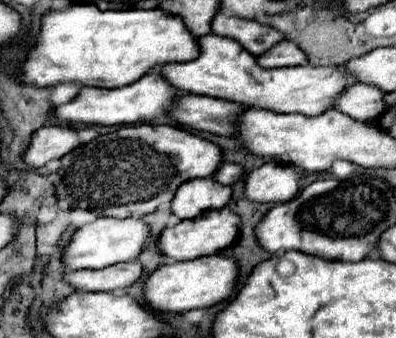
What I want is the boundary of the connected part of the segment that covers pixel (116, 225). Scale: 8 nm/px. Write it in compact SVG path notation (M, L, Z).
M99 217L97 221L87 223L75 231L71 243L63 251L63 263L67 265L67 269L75 271L75 269L103 269L107 265L115 265L115 263L93 263L93 261L117 261L117 263L133 261L139 257L145 243L149 241L149 237L151 237L151 229L141 219L135 219L135 217L127 217L127 219Z

